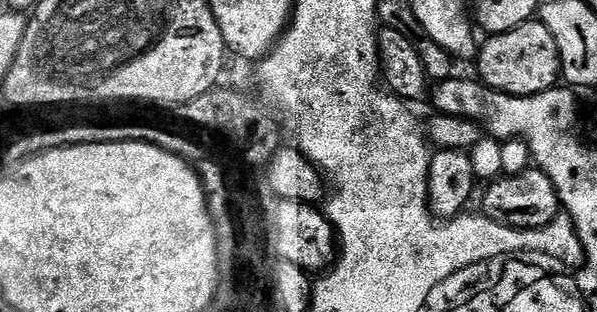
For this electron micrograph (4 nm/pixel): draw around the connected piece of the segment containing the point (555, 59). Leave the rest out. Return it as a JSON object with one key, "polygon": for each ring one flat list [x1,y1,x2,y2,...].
{"polygon":[[539,19,515,27,506,33,494,33,489,42,480,46,475,64,480,80,490,89,510,93,516,97,530,97,548,89,558,88,562,80,561,55,555,43,555,35]]}

